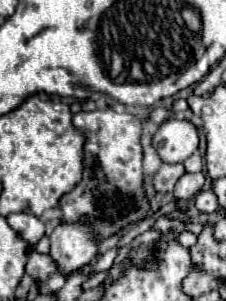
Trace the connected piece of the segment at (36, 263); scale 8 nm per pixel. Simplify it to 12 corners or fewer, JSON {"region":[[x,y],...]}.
{"region":[[31,253],[27,273],[41,281],[57,271],[49,255]]}

